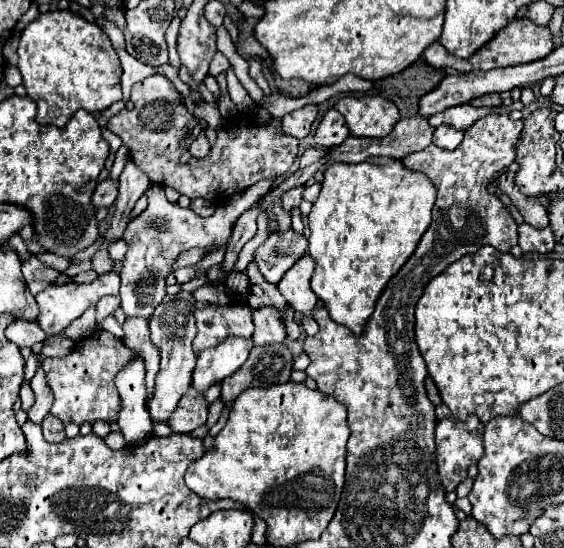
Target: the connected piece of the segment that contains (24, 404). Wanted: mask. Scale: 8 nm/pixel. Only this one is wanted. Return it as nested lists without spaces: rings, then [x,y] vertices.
[[[24,381],[21,385],[19,397],[21,397],[21,408],[23,411],[29,411],[31,405],[35,403],[35,395],[33,395],[29,382]]]

